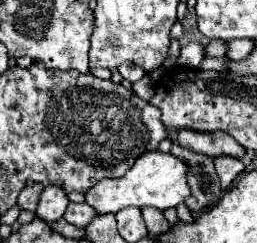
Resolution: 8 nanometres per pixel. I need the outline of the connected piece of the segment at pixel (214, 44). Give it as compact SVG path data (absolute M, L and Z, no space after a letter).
M212 39L212 41L208 43L208 47L206 47L206 55L208 55L208 57L224 57L226 53L228 53L226 43L224 43L224 41L218 41L218 39L216 39L216 41Z

